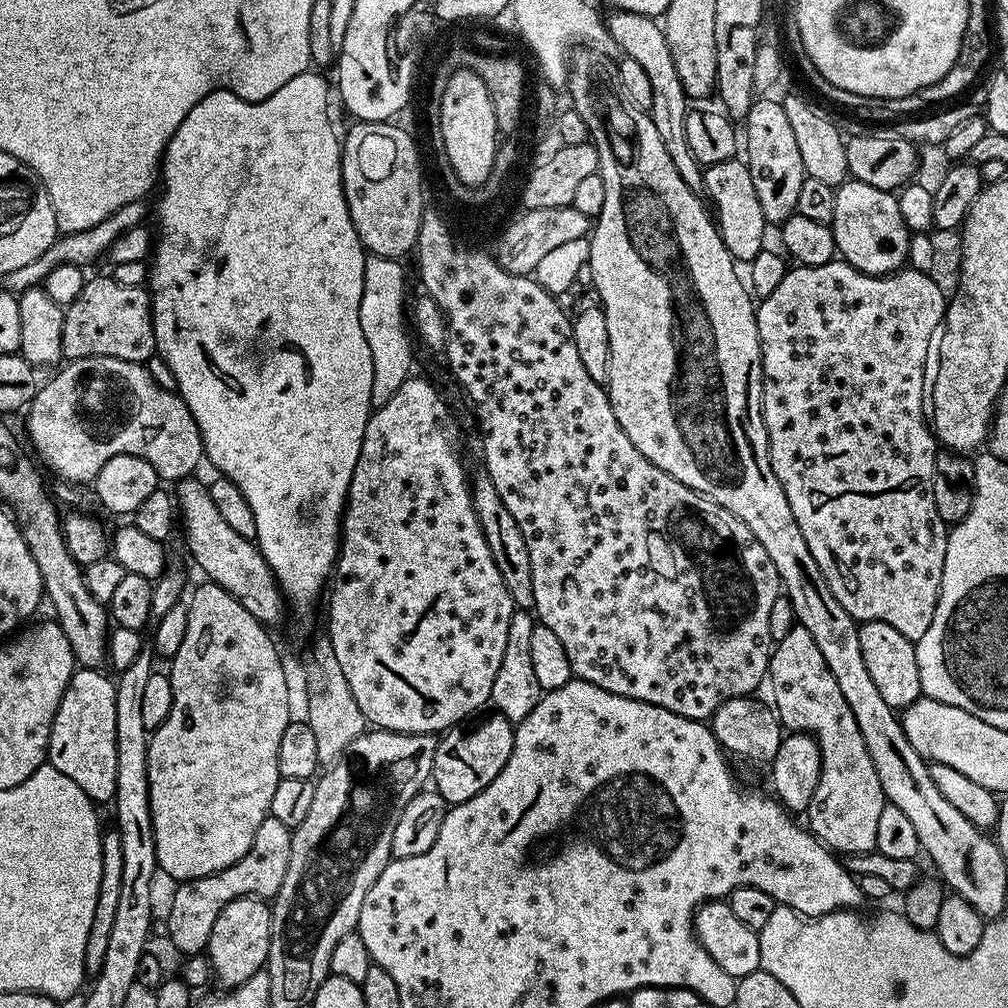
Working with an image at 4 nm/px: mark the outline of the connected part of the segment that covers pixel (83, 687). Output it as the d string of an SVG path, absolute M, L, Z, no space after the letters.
M80 668L73 672L70 682L66 686L66 694L62 694L62 702L58 706L58 710L54 714L54 722L50 730L50 742L48 743L48 759L47 763L54 766L54 770L62 770L62 774L66 774L66 778L70 778L70 782L74 782L78 786L82 786L82 790L93 802L108 802L115 797L116 783L118 782L118 750L116 749L116 731L114 730L114 702L116 701L116 685L111 679L104 677L103 671L94 668Z

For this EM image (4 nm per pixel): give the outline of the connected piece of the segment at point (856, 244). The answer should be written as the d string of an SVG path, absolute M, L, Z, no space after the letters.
M851 178L845 180L836 189L834 218L830 227L839 259L845 260L859 272L888 276L907 265L910 233L906 222L902 222L896 196L891 192L874 190L874 186L866 186L866 182Z

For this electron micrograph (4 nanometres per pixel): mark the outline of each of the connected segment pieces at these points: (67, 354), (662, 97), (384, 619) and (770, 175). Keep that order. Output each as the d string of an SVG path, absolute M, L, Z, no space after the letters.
M111 275L85 279L82 294L64 308L62 350L65 361L78 358L122 358L126 362L144 364L157 355L152 298L144 286L122 286Z
M615 10L607 13L606 23L608 33L614 38L617 49L624 56L634 58L634 62L638 62L638 66L646 70L646 78L654 94L646 111L658 130L658 138L662 138L662 146L666 146L666 154L670 154L674 162L674 170L682 174L682 182L686 182L686 186L690 186L692 192L703 193L704 168L694 158L686 142L685 120L690 110L690 98L682 90L678 72L674 70L674 60L670 58L670 46L666 46L663 27L653 17Z
M412 374L412 375L409 375L409 377L408 377L408 379L407 379L407 380L404 380L404 381L403 381L403 382L402 382L402 386L398 386L398 390L397 390L397 391L396 391L396 392L395 392L395 393L394 393L394 394L393 394L393 395L392 395L392 397L391 397L391 398L390 398L390 402L386 402L386 403L385 403L385 404L384 404L384 405L383 405L383 406L381 406L381 407L380 407L380 408L378 408L378 409L375 409L375 411L373 411L373 413L372 413L372 415L371 415L371 416L369 416L369 417L368 417L368 421L367 421L367 422L366 422L366 434L365 434L365 435L364 435L364 437L363 437L363 438L362 438L362 450L361 450L361 451L360 451L360 453L359 453L359 454L358 454L358 462L357 462L357 463L356 463L356 465L355 465L355 466L354 466L354 474L353 474L353 475L352 475L352 477L351 477L351 478L350 478L350 490L349 490L349 491L348 491L348 502L347 502L347 504L345 504L345 506L344 506L344 515L343 515L343 517L342 517L342 523L341 523L341 525L340 525L340 550L339 550L339 552L337 552L337 554L336 554L336 567L335 567L335 568L333 568L333 569L332 569L332 575L331 575L331 577L330 577L330 587L329 587L329 588L328 588L328 589L327 589L327 592L326 592L326 600L327 600L327 596L328 596L328 625L326 625L326 631L327 631L327 634L328 634L328 636L329 636L329 638L330 638L330 640L331 640L331 642L332 642L332 643L333 643L333 646L334 646L334 655L335 655L335 657L337 657L337 658L338 658L338 663L339 663L339 665L340 665L340 666L342 666L342 671L343 671L343 673L344 673L344 674L345 674L345 676L346 676L346 682L348 682L348 683L349 683L349 686L350 686L350 691L351 691L351 693L352 693L352 694L354 694L354 699L355 699L355 701L356 701L356 702L358 702L358 707L359 707L359 709L360 709L360 710L362 710L362 714L364 714L364 715L365 715L365 718L366 718L366 720L367 720L367 723L368 723L368 724L369 724L369 725L371 725L371 727L372 727L372 728L373 728L373 729L376 729L376 730L383 730L383 731L385 731L385 732L430 732L430 733L433 733L433 734L440 734L440 733L443 733L443 732L444 732L444 731L445 731L445 730L448 730L448 729L451 729L451 728L452 728L452 727L453 727L453 726L456 726L456 725L459 725L459 724L456 724L456 723L458 723L458 722L459 722L459 720L464 720L464 719L466 719L466 718L467 718L467 716L468 716L468 715L470 715L470 714L471 714L471 712L476 712L476 711L478 711L478 710L479 710L479 708L480 708L480 707L482 707L482 706L483 706L483 704L485 704L485 705L487 705L487 704L488 704L488 703L489 703L489 701L491 701L491 699L492 699L492 691L493 691L493 690L494 690L494 677L495 677L495 676L497 676L497 675L498 675L498 666L502 666L502 654L506 654L506 634L510 634L510 618L511 618L511 617L512 617L512 614L513 614L513 611L514 611L514 605L513 605L513 603L512 603L512 599L511 599L511 598L510 598L510 590L506 590L506 582L502 582L502 574L498 574L498 566L494 566L494 558L493 558L493 557L492 557L492 555L491 555L491 554L490 554L490 546L486 546L486 538L485 538L485 537L484 537L484 535L483 535L483 534L482 534L482 526L481 526L481 525L480 525L480 523L479 523L479 522L478 522L478 514L477 514L477 513L476 513L476 511L475 511L475 510L474 510L474 506L473 506L473 505L472 505L472 489L471 489L471 487L470 487L470 476L467 476L467 474L466 474L466 473L464 473L464 464L463 464L463 462L462 462L462 461L460 461L460 452L459 452L459 450L458 450L458 449L456 449L456 432L455 432L455 428L456 428L456 424L455 424L455 422L454 422L454 421L452 421L452 412L451 412L451 410L450 410L450 409L448 409L448 404L447 404L447 402L446 402L446 401L444 401L444 396L443 396L443 394L442 394L442 393L440 393L440 392L439 392L439 390L438 390L438 389L436 389L436 388L435 388L435 386L434 386L434 385L432 385L432 384L431 384L431 382L430 382L430 381L428 381L428 380L423 380L423 378L422 378L422 377L420 377L420 376L416 376L416 374Z
M779 99L753 100L748 116L742 120L742 148L743 151L744 148L748 151L746 163L765 221L773 226L783 224L796 212L798 194L802 191L806 173L802 166L802 154L798 151L798 142L794 139L794 130L786 119L786 110Z

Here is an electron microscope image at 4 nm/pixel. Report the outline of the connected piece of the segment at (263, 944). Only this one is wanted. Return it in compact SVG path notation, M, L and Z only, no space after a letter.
M258 896L238 897L231 900L214 919L212 933L208 939L206 955L212 963L215 983L229 990L258 974L268 962L270 934L272 933L272 909L267 899Z

